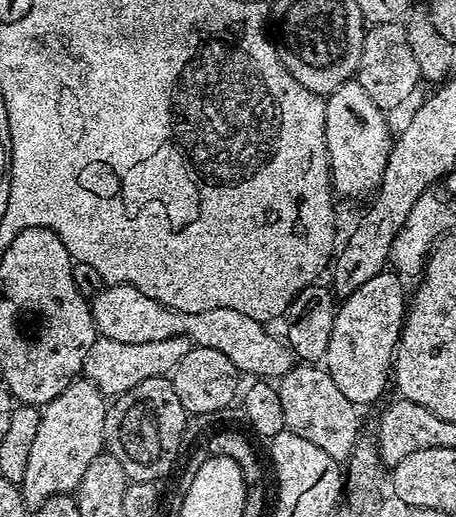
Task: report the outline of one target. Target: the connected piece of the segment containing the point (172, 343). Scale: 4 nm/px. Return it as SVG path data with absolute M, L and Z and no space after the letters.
M98 336L97 341L91 343L91 351L87 351L83 377L84 380L95 383L95 387L99 387L99 391L104 393L106 398L112 399L121 393L131 391L131 387L139 387L139 383L143 383L143 379L155 379L172 374L174 367L179 363L179 359L183 359L183 355L187 355L190 347L191 342L188 337L159 339L155 343L121 343L115 339Z

